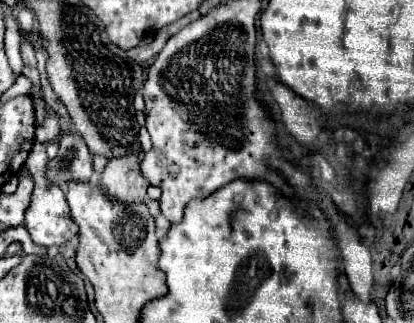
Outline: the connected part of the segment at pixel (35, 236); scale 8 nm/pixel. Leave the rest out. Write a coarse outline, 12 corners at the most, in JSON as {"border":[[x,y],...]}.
{"border":[[45,146],[25,166],[35,190],[25,226],[39,246],[65,246],[71,214],[61,188],[45,178]]}

